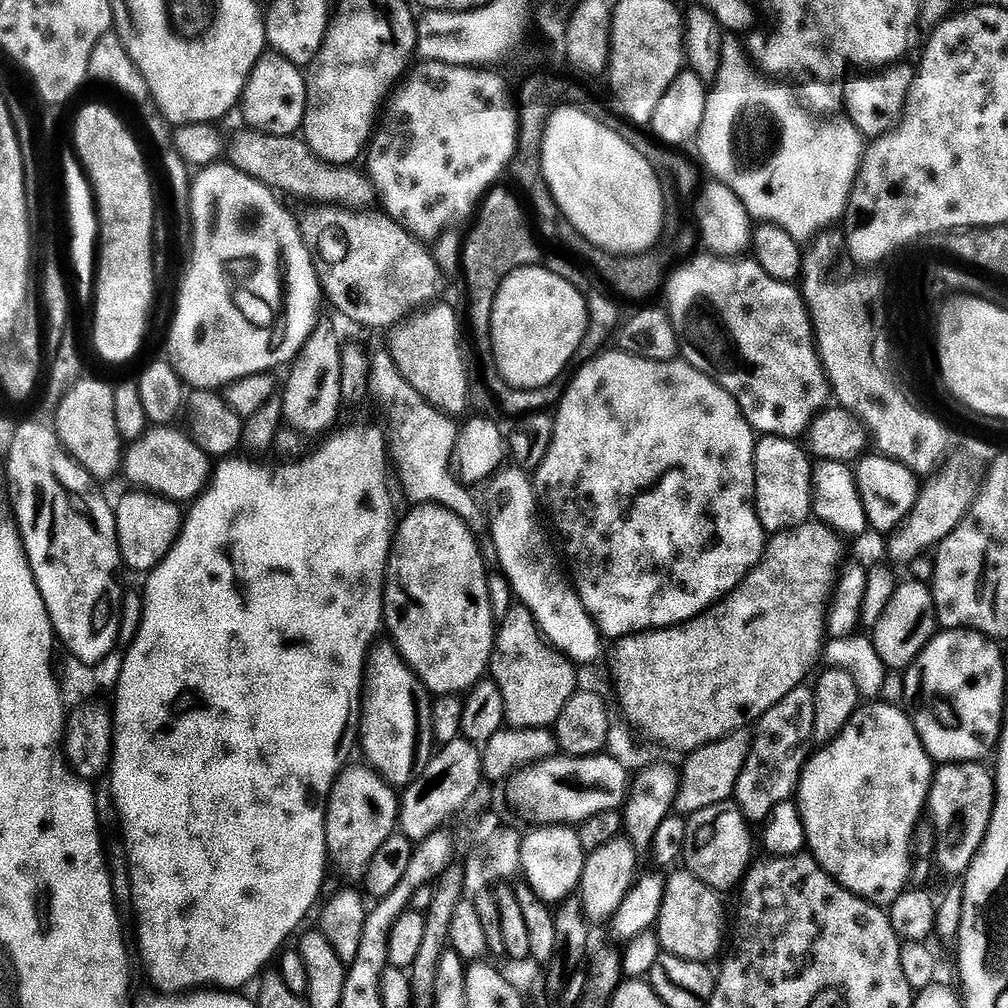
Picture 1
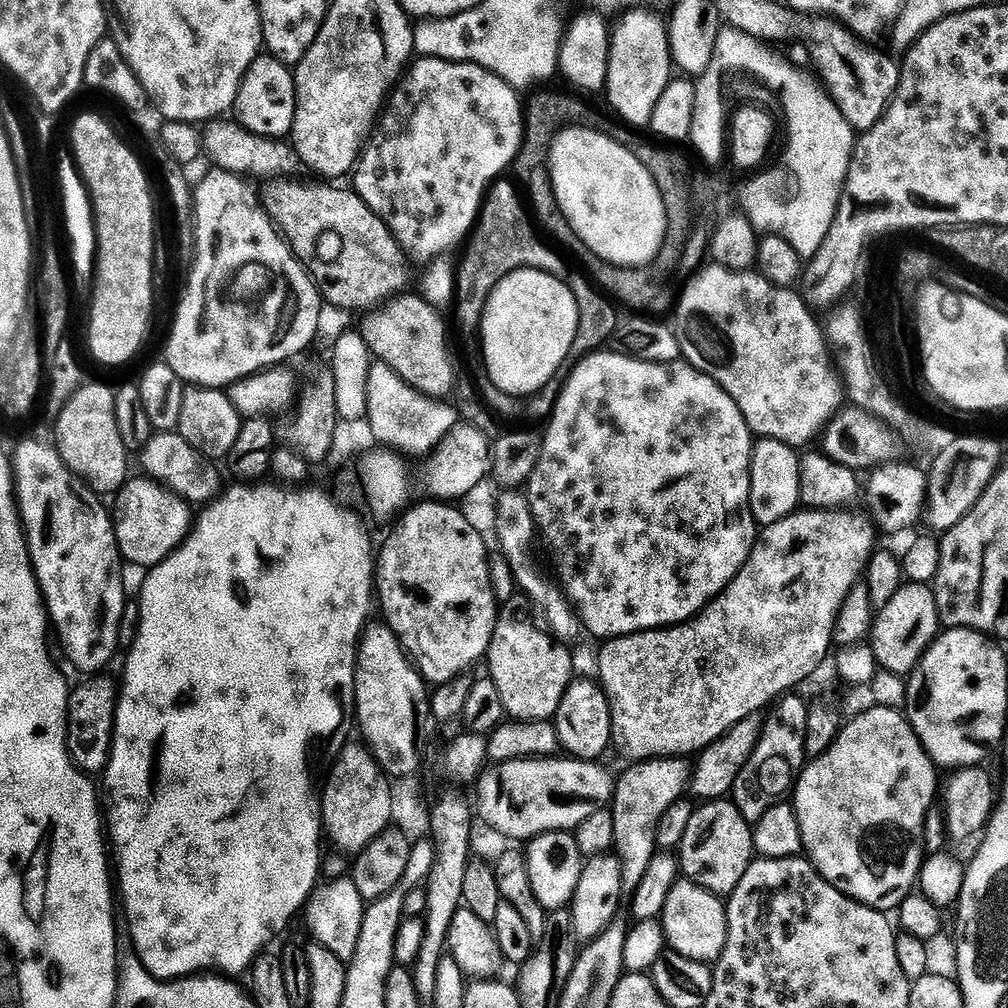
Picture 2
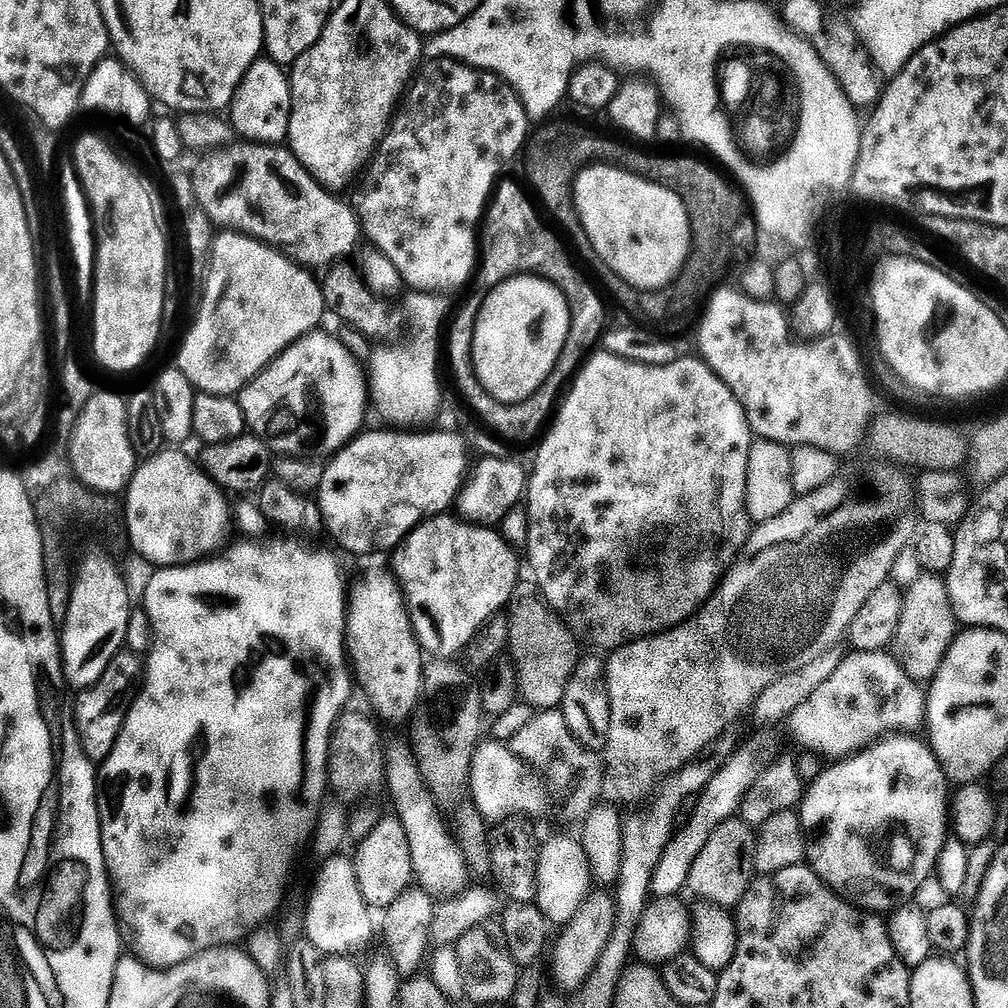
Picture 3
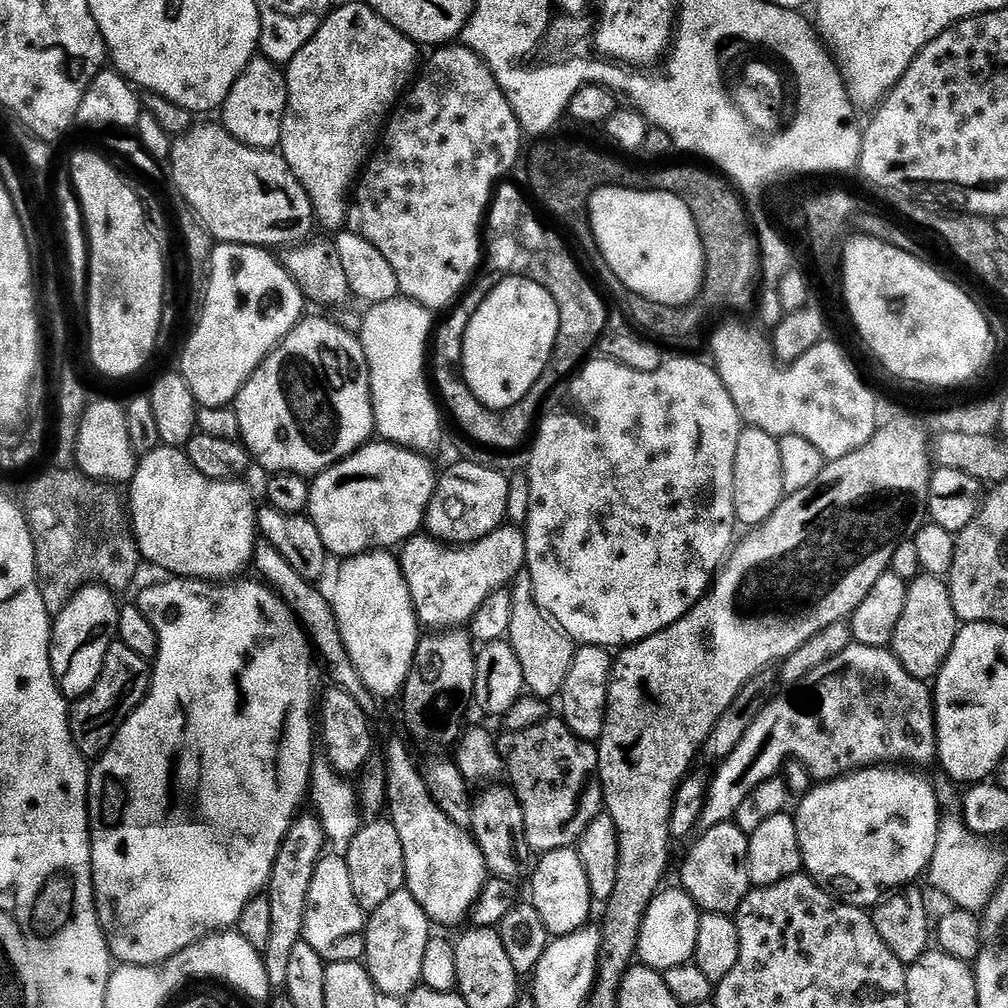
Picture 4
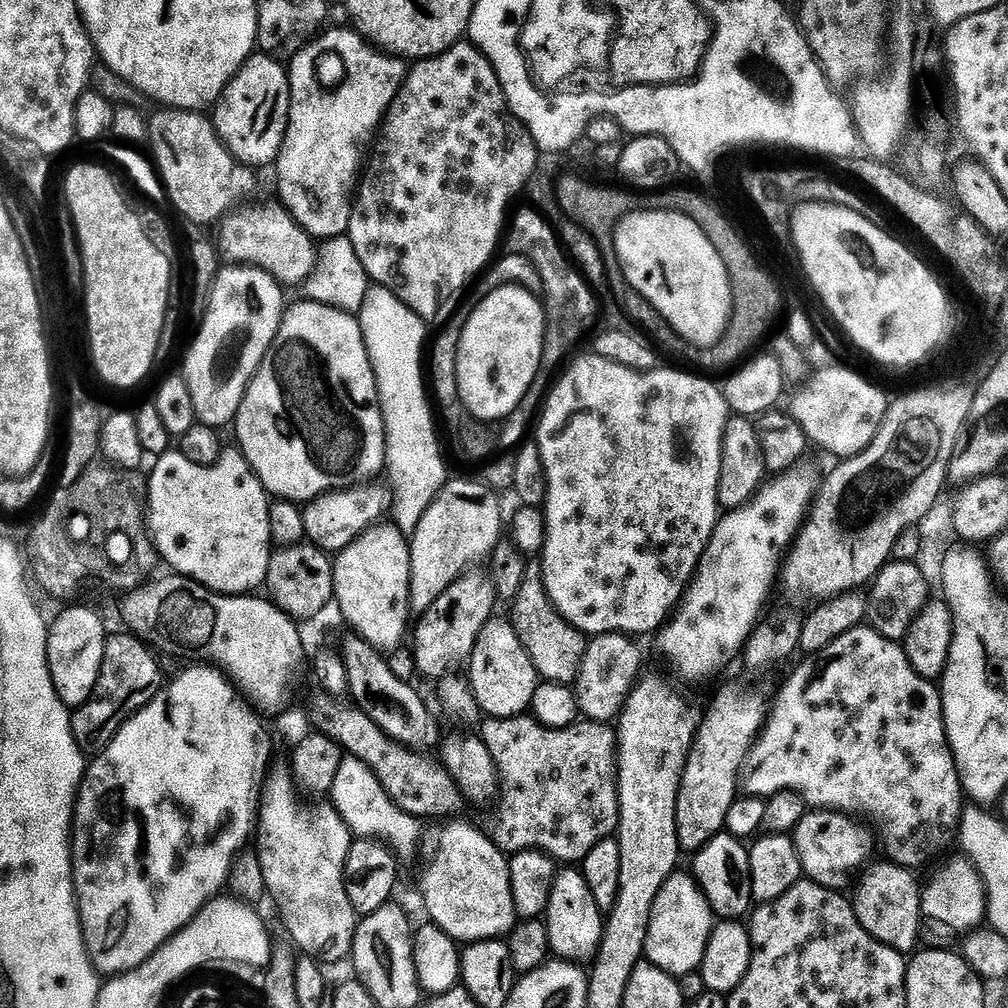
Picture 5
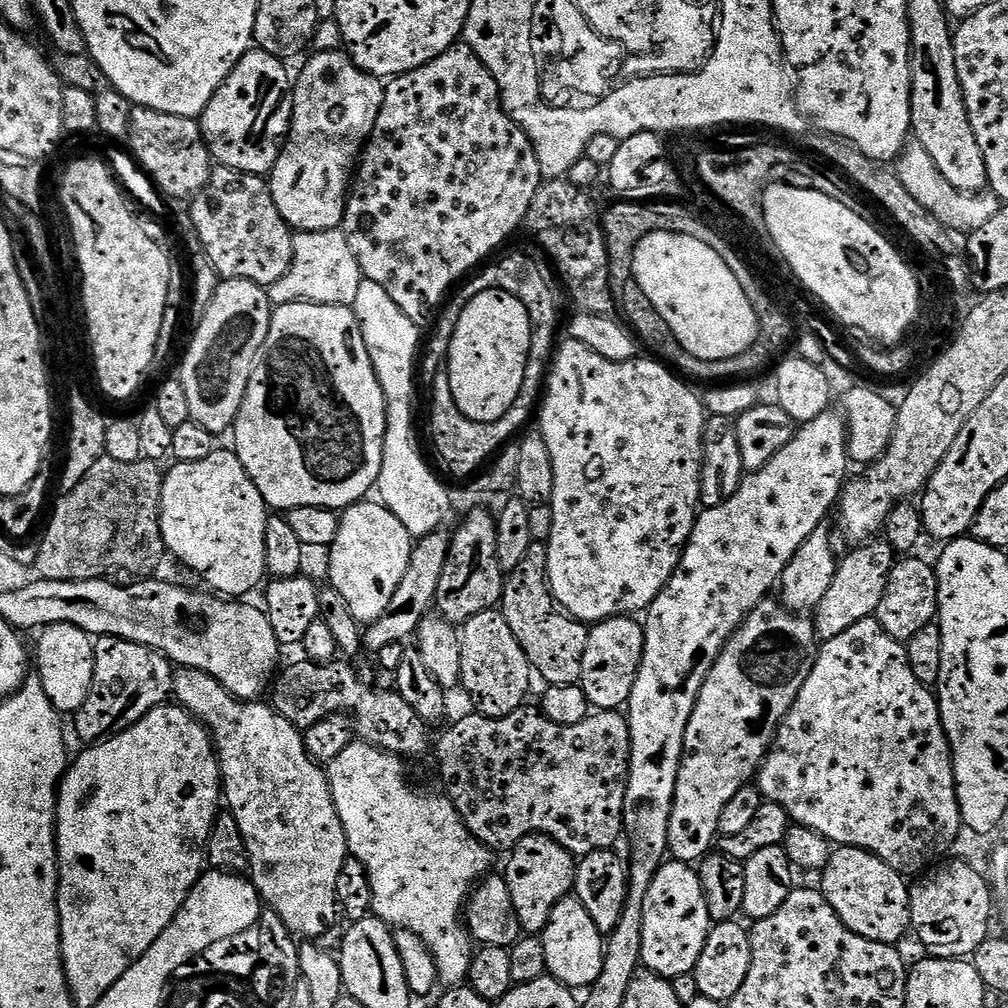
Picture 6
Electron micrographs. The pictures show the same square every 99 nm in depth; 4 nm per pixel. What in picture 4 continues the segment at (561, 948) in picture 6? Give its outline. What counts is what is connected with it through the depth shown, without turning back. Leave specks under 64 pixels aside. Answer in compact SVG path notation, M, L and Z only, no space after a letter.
M571 843L562 844L545 844L539 849L540 853L536 857L531 857L530 867L526 872L528 878L528 888L532 891L530 902L538 910L538 914L542 917L542 922L546 926L549 937L555 938L577 931L579 928L587 925L590 918L588 915L592 912L594 901L590 894L586 882L582 878L582 862L578 862L578 854L575 847Z

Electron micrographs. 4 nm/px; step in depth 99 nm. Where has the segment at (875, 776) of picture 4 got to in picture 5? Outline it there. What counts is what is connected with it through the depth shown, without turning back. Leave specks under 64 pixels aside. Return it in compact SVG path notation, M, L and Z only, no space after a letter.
M808 810L797 822L794 841L803 875L823 888L851 889L854 884L852 875L856 871L859 873L869 863L867 860L872 852L872 836L858 821L848 816L851 815L840 810Z

